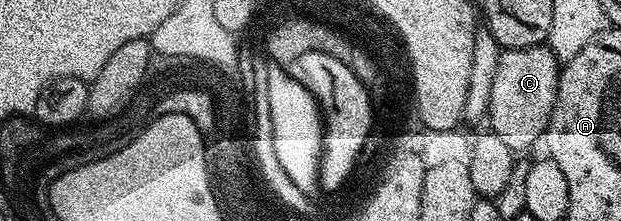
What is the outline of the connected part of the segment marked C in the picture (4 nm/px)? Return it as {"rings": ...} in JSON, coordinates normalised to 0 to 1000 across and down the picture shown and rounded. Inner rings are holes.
{"rings":[[[879,199],[805,240],[783,548],[791,552],[787,588],[807,615],[828,688],[852,674],[866,624],[870,638],[879,611],[900,394],[902,312],[900,267]]]}

